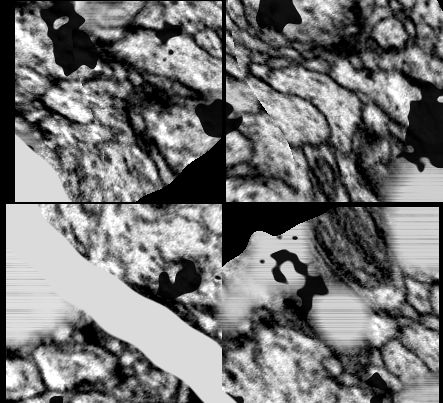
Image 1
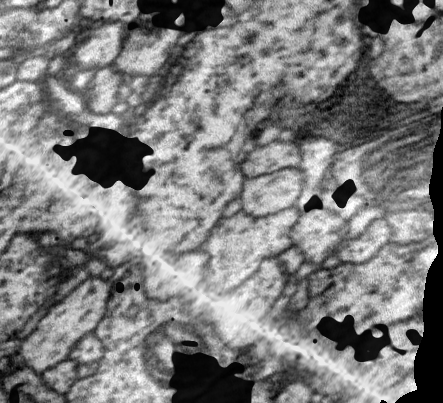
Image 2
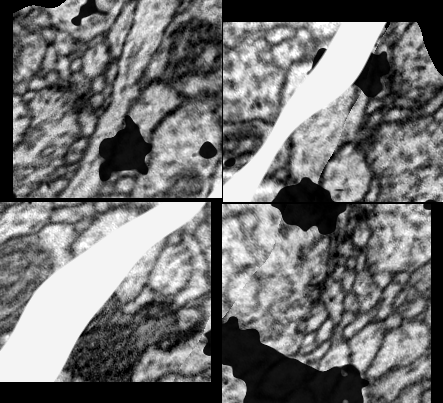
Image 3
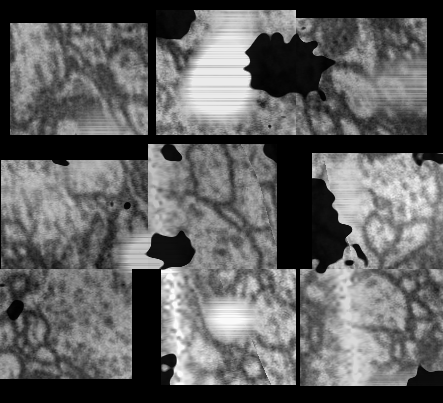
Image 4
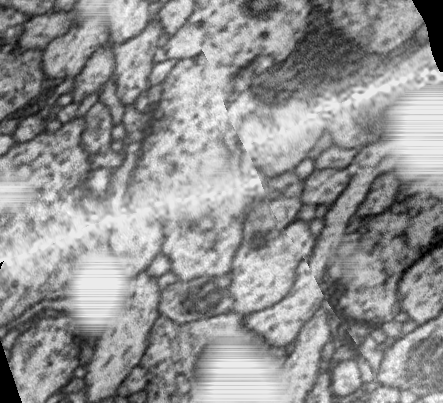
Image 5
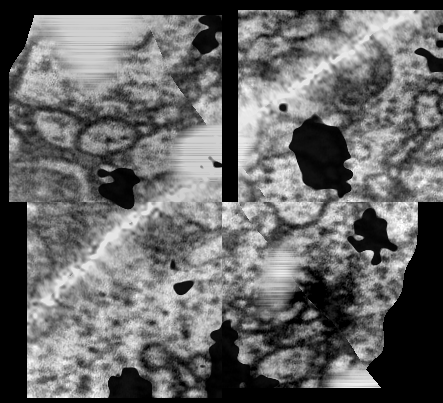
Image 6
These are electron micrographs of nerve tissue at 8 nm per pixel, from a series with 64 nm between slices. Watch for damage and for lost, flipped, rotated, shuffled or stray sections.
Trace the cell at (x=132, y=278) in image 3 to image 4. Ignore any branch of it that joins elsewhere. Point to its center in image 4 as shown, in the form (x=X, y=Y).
(x=212, y=167)

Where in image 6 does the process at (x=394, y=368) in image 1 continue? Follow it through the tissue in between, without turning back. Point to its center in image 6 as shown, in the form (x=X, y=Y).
(x=210, y=211)

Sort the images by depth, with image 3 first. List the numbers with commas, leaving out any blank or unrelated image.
3, 5, 1, 2, 4, 6

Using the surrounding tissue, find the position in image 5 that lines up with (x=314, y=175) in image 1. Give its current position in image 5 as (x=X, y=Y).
(x=208, y=283)

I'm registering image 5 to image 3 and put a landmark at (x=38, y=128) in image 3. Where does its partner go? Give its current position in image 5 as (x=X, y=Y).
(x=387, y=276)

